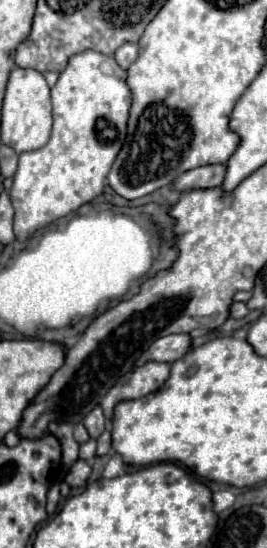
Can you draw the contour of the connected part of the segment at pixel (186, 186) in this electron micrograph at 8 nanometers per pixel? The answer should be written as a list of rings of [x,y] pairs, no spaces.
[[[206,164],[202,168],[192,168],[176,178],[174,188],[188,192],[194,188],[214,188],[220,186],[226,176],[226,164]]]

